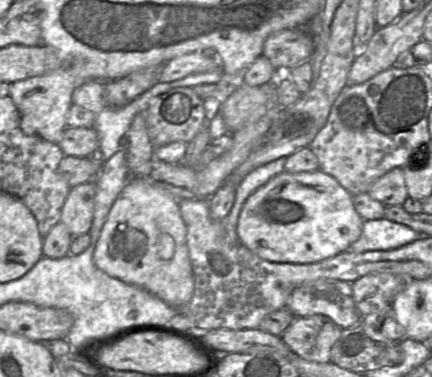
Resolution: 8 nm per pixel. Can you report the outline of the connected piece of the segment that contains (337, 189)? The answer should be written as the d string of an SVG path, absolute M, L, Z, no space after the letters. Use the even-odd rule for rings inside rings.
M319 169L313 172L301 172L297 174L290 174L283 171L248 197L239 216L237 234L244 246L264 260L273 263L312 264L346 252L349 247L359 239L362 233L363 223L364 220L359 216L354 208L353 196L332 176Z

